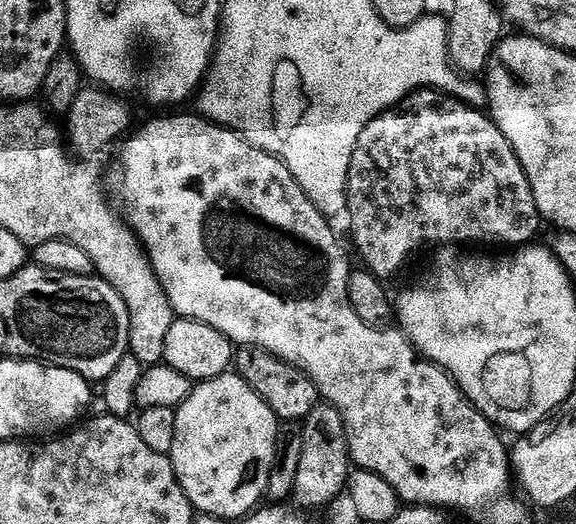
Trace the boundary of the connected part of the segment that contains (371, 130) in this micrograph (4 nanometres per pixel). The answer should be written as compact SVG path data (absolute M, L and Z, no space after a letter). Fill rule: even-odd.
M424 86L409 96L404 97L395 108L388 109L380 116L375 116L358 134L358 146L354 146L354 154L350 158L348 171L347 215L352 215L352 232L356 235L356 244L364 255L364 260L369 269L381 278L389 278L408 260L411 252L419 250L423 244L436 244L435 246L472 246L468 244L512 244L508 246L524 246L536 236L536 231L542 225L542 217L538 206L534 202L534 190L526 178L526 170L522 170L522 162L518 154L510 146L502 130L492 119L487 111L473 108L457 96L451 96L444 91L439 91L431 86Z

